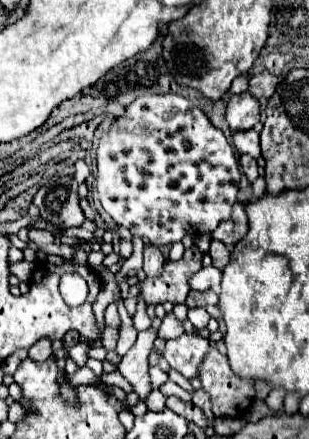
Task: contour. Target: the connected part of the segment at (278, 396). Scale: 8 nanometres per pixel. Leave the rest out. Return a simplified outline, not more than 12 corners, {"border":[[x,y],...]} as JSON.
{"border":[[273,389],[265,400],[271,410],[283,407],[285,390]]}

